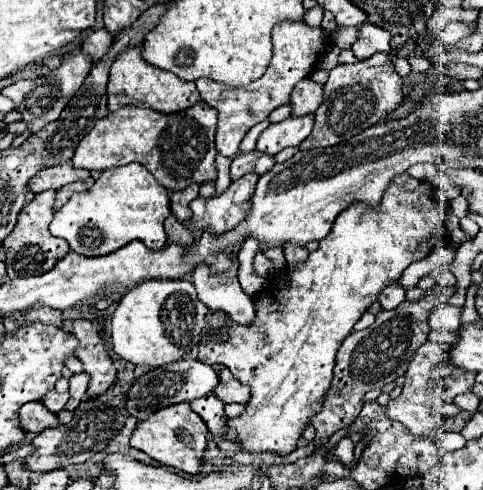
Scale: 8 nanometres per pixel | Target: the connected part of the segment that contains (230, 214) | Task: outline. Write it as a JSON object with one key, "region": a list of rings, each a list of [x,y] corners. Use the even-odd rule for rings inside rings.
{"region":[[[245,173],[237,181],[229,185],[227,191],[213,197],[197,197],[191,201],[191,225],[195,229],[195,237],[201,235],[201,229],[213,229],[213,233],[223,233],[225,229],[233,229],[241,217],[245,217],[245,209],[249,209],[249,197],[257,185],[257,173]]]}

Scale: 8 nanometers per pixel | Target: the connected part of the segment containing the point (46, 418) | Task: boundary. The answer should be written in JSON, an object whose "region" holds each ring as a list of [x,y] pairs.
{"region":[[[31,401],[31,403],[25,403],[19,409],[19,423],[21,423],[21,427],[23,427],[25,433],[29,433],[29,435],[35,437],[43,429],[59,425],[59,419],[41,401]]]}

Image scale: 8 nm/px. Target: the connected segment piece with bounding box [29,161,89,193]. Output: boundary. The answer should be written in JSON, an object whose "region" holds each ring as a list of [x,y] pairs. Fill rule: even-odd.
{"region":[[[69,161],[67,163],[61,163],[61,165],[55,165],[55,167],[47,167],[47,169],[41,169],[31,181],[29,181],[29,187],[33,193],[41,193],[41,191],[47,191],[47,189],[61,189],[63,185],[67,183],[73,183],[77,179],[87,179],[89,177],[89,171],[85,169],[75,169]]]}

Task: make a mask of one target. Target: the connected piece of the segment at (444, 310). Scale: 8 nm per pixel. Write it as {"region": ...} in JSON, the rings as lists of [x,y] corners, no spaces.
{"region":[[[439,305],[439,309],[435,309],[429,317],[429,323],[433,329],[447,329],[447,331],[457,331],[461,325],[461,315],[463,315],[463,307],[455,307],[455,305]]]}

